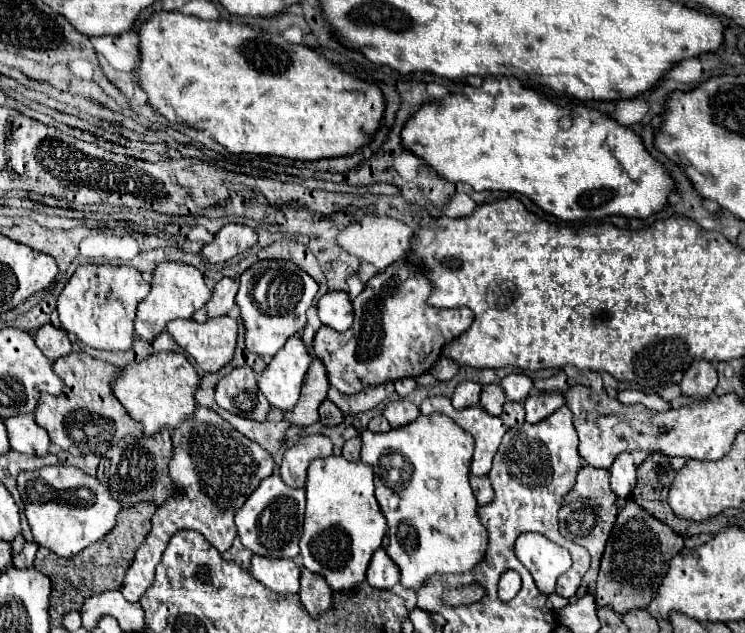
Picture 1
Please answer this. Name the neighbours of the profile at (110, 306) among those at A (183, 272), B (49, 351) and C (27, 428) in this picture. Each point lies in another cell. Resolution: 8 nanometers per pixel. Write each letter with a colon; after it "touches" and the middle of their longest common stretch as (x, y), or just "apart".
A: touches (137, 306)
B: touches (68, 334)
C: apart

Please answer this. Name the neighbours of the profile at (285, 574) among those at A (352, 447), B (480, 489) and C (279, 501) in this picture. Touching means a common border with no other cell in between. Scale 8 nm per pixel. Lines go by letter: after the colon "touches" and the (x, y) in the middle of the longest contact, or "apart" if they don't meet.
A: apart
B: apart
C: touches (276, 558)

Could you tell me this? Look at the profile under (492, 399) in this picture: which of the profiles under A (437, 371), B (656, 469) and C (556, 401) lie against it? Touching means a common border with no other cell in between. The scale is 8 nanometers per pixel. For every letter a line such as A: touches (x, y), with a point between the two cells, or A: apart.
A: apart
B: apart
C: apart

